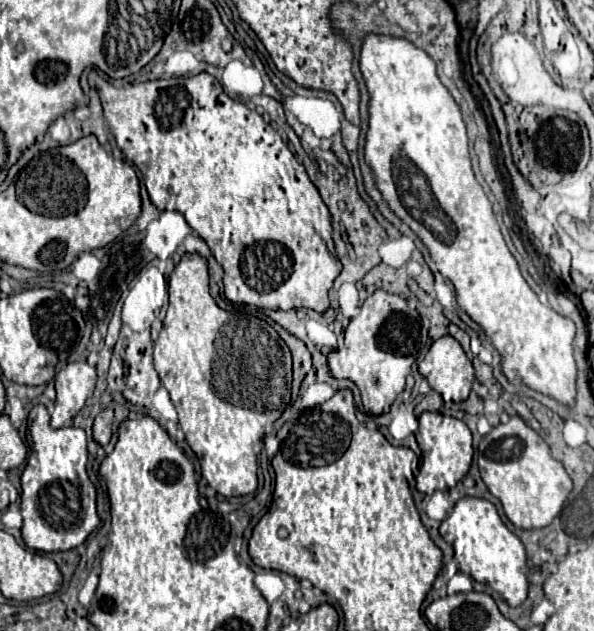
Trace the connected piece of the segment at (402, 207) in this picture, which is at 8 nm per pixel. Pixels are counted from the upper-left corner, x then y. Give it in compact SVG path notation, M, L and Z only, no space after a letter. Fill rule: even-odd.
M366 34L364 40L362 40L362 50L360 50L360 70L362 70L362 76L366 80L366 88L368 88L368 94L370 94L370 102L368 102L368 114L370 114L370 120L368 120L368 132L366 132L366 146L364 146L364 158L366 158L366 164L372 168L372 174L374 174L374 182L376 182L376 188L380 190L382 198L388 202L390 210L414 232L418 234L418 238L424 242L424 246L428 248L430 252L430 258L434 260L438 272L448 278L454 288L456 288L456 300L460 304L460 308L486 332L486 336L490 338L490 342L494 344L494 348L498 350L498 354L502 356L502 362L500 362L500 368L504 372L504 376L514 382L514 378L518 378L522 384L526 384L528 388L536 390L536 392L542 392L554 400L558 400L560 404L574 404L576 402L576 362L574 362L574 350L572 350L572 340L574 340L574 332L576 332L576 326L570 318L564 318L560 316L558 312L554 312L550 306L546 304L540 304L536 292L526 284L520 268L518 268L518 262L516 258L512 256L512 252L508 250L506 242L504 242L504 236L500 232L500 226L496 222L496 216L490 208L490 202L482 190L482 186L476 182L474 178L474 172L472 172L472 166L470 166L470 154L468 154L468 136L464 132L464 122L462 122L462 116L460 116L460 106L456 104L456 100L452 98L452 94L448 92L448 88L440 82L438 74L436 74L436 64L434 60L418 46L414 46L410 40L406 38L398 38L398 36L392 36L392 34ZM434 200L434 204L438 206L438 214L440 210L444 212L444 220L436 218L436 214L432 214L430 210L430 202Z

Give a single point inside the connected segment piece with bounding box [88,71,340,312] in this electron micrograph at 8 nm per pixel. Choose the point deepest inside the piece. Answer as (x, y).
(211, 158)

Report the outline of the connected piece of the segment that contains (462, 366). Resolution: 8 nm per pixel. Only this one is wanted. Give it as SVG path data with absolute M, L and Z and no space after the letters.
M452 336L438 338L418 364L418 370L448 404L464 402L472 390L472 362Z

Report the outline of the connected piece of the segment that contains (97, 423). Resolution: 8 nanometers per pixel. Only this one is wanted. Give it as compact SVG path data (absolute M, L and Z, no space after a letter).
M106 408L94 420L94 440L100 446L106 446L110 438L112 438L112 408Z

